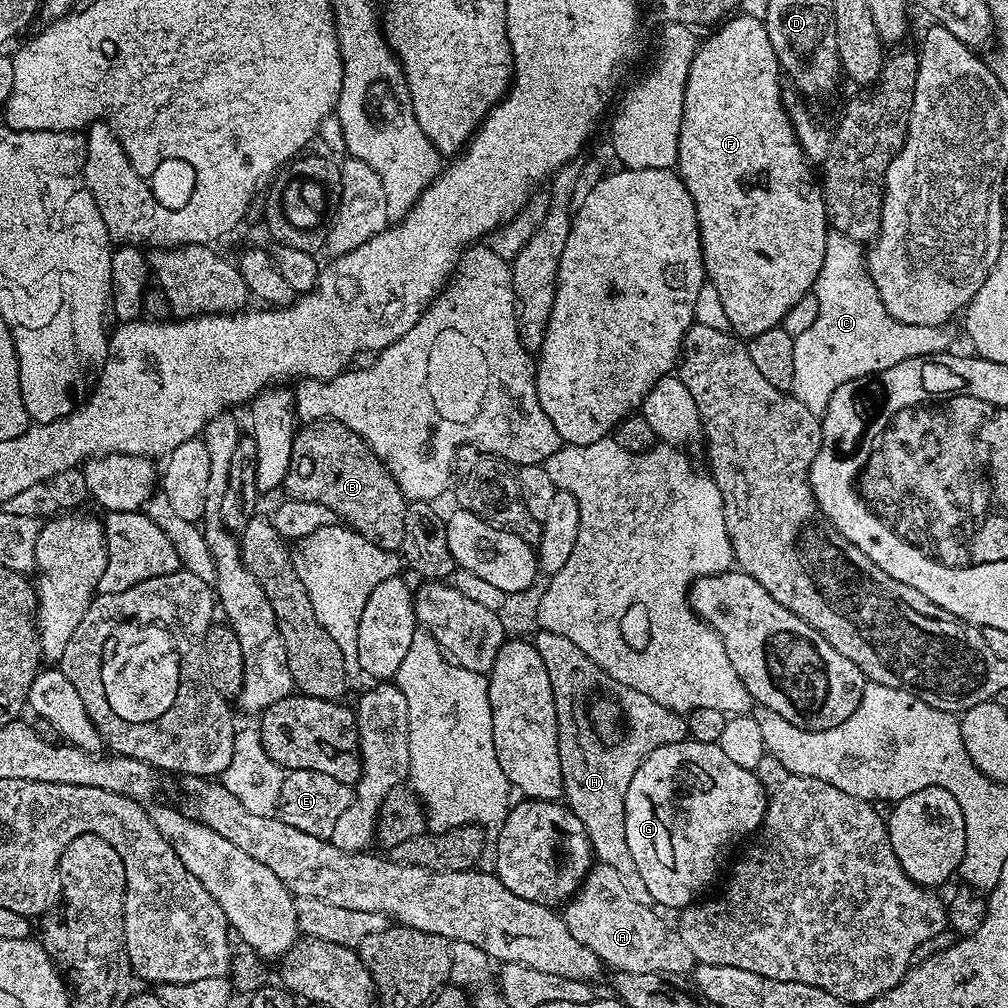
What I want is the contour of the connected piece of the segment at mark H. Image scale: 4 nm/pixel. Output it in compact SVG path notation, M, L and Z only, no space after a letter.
M543 630L537 633L534 643L542 662L546 662L546 674L550 674L556 707L558 758L564 779L563 803L568 805L578 822L586 826L586 834L597 861L618 870L622 886L630 891L634 902L651 907L654 900L626 843L624 799L626 790L630 790L630 778L634 778L634 770L638 770L638 766L642 766L644 759L658 746L672 744L683 737L688 731L688 721L681 713L662 706L662 702L654 702L654 698L646 698L646 694L630 690L630 686L616 684L615 695L618 697L626 731L619 737L620 744L612 744L607 748L604 745L607 743L592 731L589 721L576 709L576 699L579 696L591 697L596 694L591 692L596 692L599 688L613 687L612 677L606 675L586 653L578 650L570 638L562 638L560 634Z

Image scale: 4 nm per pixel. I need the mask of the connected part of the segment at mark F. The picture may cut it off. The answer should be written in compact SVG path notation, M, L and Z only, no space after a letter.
M736 14L725 19L716 30L717 32L705 44L703 41L697 47L694 58L690 62L682 110L682 130L678 138L676 168L686 190L690 190L690 198L694 198L700 227L700 245L704 251L704 270L707 279L715 286L722 298L729 329L741 338L751 338L762 334L762 330L777 327L780 319L786 314L786 310L790 310L790 306L794 306L798 298L802 298L815 289L818 270L822 270L822 258L826 258L826 238L830 225L824 209L824 193L821 185L817 181L816 184L812 181L813 169L804 159L804 151L798 146L796 131L792 129L792 116L784 109L784 104L780 101L782 69L774 54L774 46L770 46L770 38L763 19L759 16Z

